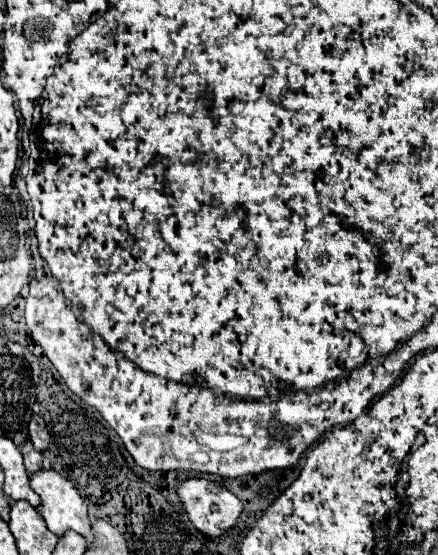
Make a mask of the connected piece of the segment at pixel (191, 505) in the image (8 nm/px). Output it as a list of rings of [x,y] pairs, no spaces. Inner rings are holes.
[[[187,478],[185,482],[181,482],[177,486],[177,496],[183,504],[183,510],[187,512],[191,524],[205,536],[221,536],[225,530],[229,530],[239,514],[241,514],[241,500],[231,494],[225,486],[221,484],[215,484],[215,482],[207,482],[205,478]]]

